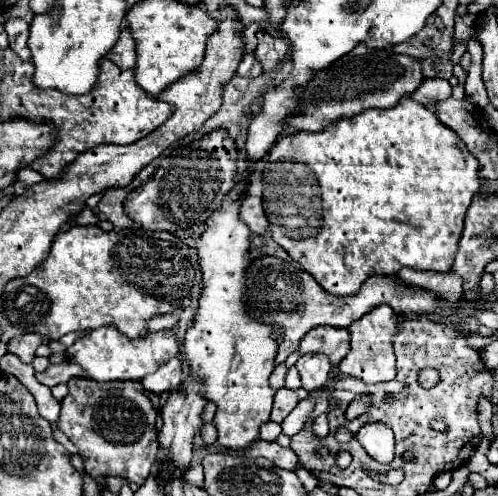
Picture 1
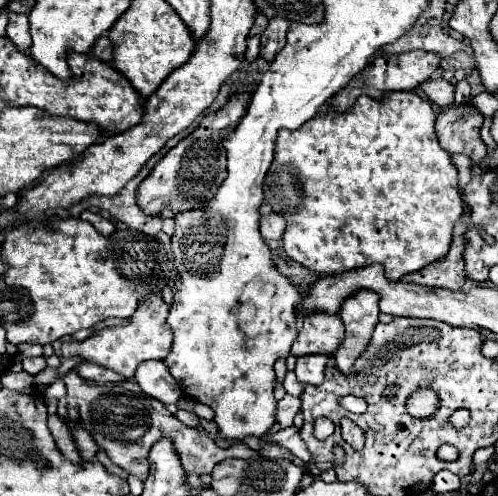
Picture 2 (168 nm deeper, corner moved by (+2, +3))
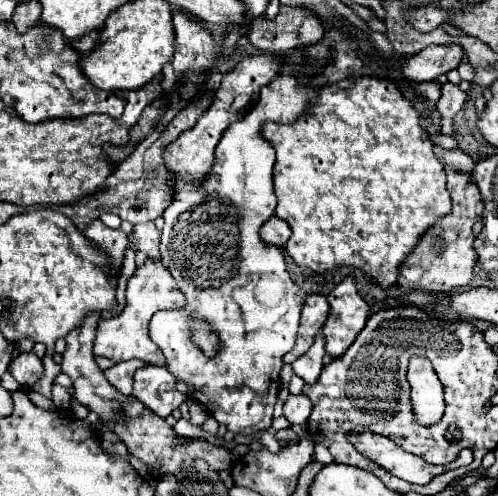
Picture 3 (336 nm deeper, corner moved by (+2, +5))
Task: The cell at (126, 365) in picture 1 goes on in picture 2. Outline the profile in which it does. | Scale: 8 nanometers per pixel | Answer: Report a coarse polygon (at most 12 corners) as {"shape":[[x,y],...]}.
{"shape":[[161,295],[139,303],[129,325],[63,343],[133,379],[139,363],[165,359],[173,335]]}

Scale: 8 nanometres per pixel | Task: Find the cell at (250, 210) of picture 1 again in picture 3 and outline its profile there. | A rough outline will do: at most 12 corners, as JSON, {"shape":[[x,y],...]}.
{"shape":[[271,217],[259,231],[265,245],[283,247],[291,237],[289,225]]}

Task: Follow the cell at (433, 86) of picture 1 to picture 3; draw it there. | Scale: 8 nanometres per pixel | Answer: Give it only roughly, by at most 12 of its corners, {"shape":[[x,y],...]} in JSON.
{"shape":[[445,83],[437,109],[443,125],[451,125],[463,109],[467,93]]}

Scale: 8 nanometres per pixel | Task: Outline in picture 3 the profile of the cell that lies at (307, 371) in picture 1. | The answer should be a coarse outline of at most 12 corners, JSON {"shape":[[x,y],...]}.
{"shape":[[321,333],[291,367],[305,383],[319,379],[325,341]]}

